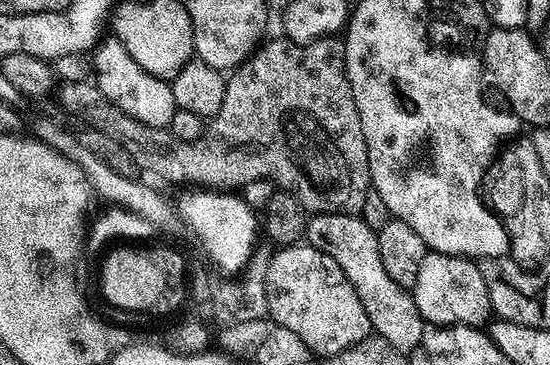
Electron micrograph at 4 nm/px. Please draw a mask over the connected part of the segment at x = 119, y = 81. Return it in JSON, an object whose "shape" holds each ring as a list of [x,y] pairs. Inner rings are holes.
{"shape":[[[106,37],[93,48],[92,73],[94,71],[96,85],[106,94],[124,113],[132,116],[136,121],[153,127],[169,128],[175,113],[172,89],[167,80],[147,73],[135,59],[130,57],[128,49],[113,38]]]}

